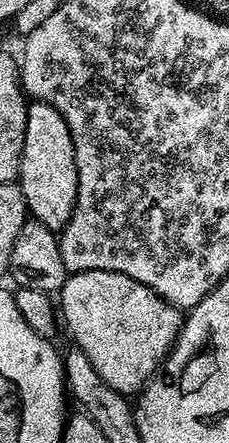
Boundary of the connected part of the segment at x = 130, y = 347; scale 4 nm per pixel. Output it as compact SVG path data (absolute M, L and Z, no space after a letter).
M92 270L69 274L61 285L59 297L59 314L64 329L66 326L70 336L77 341L74 342L76 349L82 350L87 360L91 360L91 368L99 372L108 386L126 396L136 395L160 371L161 363L173 349L173 343L181 330L182 311L172 306L166 298L160 298L151 288L139 284L139 280L131 280L131 276L123 276L119 272Z

